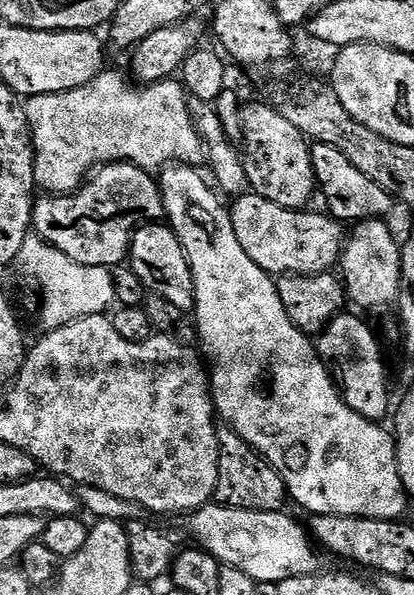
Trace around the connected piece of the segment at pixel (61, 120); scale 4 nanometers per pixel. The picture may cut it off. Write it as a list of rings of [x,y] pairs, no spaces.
[[[101,71],[85,87],[26,99],[25,113],[32,128],[35,150],[35,178],[42,191],[54,195],[77,191],[88,175],[102,164],[130,163],[146,170],[160,170],[170,164],[201,166],[206,163],[205,143],[195,130],[193,115],[189,112],[190,97],[176,79],[161,80],[140,88],[130,83],[127,76],[125,81],[123,73],[109,71]]]

